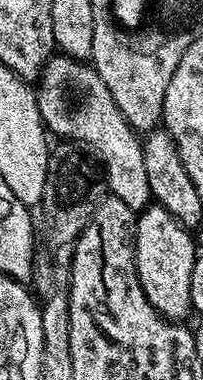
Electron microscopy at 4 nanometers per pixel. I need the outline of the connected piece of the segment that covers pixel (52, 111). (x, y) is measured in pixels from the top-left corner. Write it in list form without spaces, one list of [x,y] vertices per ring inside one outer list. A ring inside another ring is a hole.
[[[62,55],[49,59],[37,82],[37,104],[46,128],[54,136],[57,134],[58,138],[89,145],[95,154],[102,155],[100,166],[107,176],[107,187],[112,198],[123,201],[134,213],[140,213],[150,206],[142,142],[123,117],[110,90],[92,64]]]

